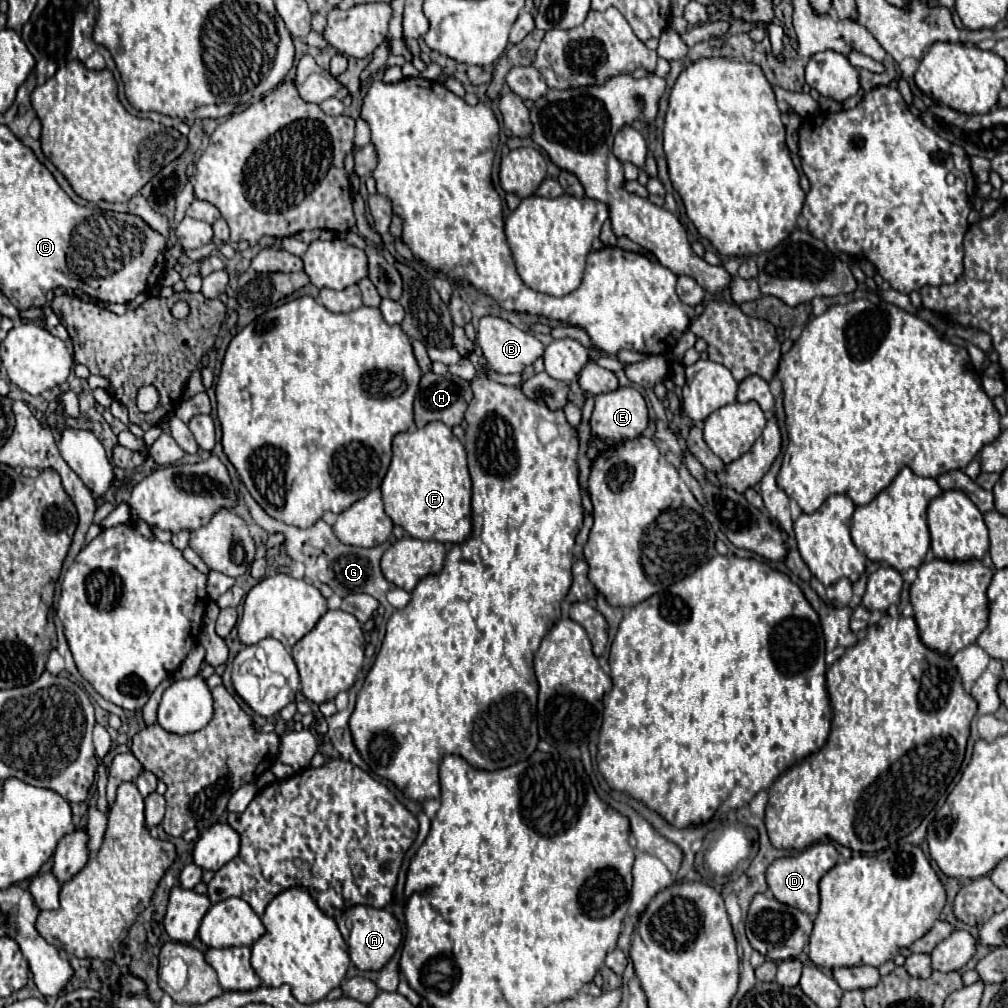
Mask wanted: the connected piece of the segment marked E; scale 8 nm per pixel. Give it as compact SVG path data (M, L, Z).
M618 387L616 391L596 397L590 425L596 437L610 437L620 443L640 437L648 421L648 407L642 393L634 387Z

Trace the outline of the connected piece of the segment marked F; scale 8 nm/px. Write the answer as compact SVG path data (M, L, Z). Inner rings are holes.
M428 423L422 429L398 433L392 441L392 463L380 485L386 515L410 537L440 543L464 543L472 533L472 481L466 467L464 445L444 423Z

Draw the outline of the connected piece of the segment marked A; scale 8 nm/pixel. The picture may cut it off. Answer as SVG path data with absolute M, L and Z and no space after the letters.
M360 905L360 907L346 909L338 921L338 929L348 945L352 963L360 971L380 971L394 957L402 941L402 929L398 921L386 909L376 909L376 907Z

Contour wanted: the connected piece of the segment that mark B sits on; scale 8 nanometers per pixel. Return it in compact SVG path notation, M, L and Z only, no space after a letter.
M484 315L480 319L480 323L478 323L478 345L484 353L484 357L488 359L490 367L496 373L522 373L524 367L532 365L544 353L544 345L534 335L530 335L528 331L518 329L510 321L504 321L504 319L494 317L494 315Z

